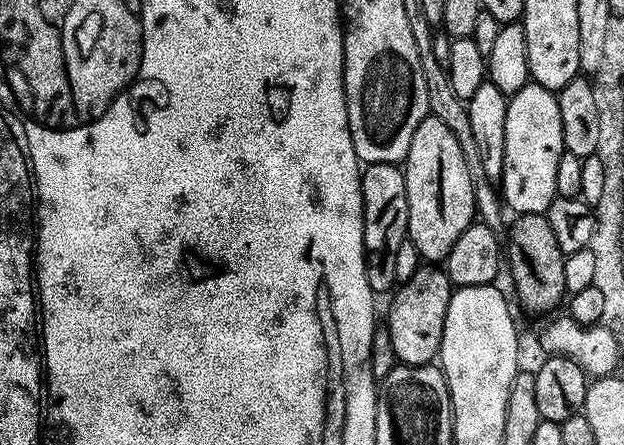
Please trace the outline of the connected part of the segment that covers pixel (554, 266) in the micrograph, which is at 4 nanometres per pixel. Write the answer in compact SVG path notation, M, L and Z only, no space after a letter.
M548 214L519 215L512 221L509 243L507 239L507 267L513 270L517 295L531 314L549 315L556 309L557 303L567 299L567 257L563 249L559 249L559 240L555 238L555 229L551 229Z

